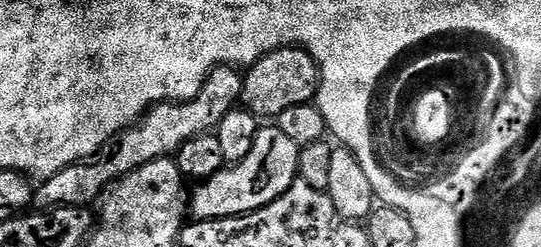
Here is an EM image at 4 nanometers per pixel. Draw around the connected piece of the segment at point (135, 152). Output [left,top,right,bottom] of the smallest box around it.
[33,66,243,210]

